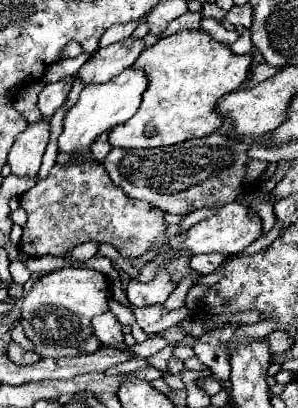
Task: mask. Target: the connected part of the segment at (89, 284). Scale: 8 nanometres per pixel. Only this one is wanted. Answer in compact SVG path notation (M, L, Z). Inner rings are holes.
M68 266L42 274L22 300L22 324L26 336L34 344L46 342L54 346L78 346L80 340L86 340L92 334L92 316L108 310L106 286L106 276L92 268Z

